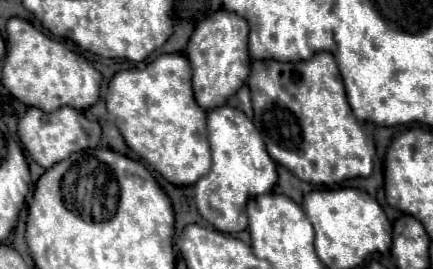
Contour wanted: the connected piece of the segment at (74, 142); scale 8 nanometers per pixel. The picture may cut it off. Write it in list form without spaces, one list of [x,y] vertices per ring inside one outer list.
[[[30,107],[26,111],[26,115],[18,121],[18,137],[24,145],[24,149],[44,169],[50,169],[56,161],[62,161],[64,157],[68,157],[80,149],[98,147],[100,135],[102,135],[100,125],[96,121],[88,121],[84,117],[84,113],[80,113],[78,109],[72,109],[72,107],[60,107],[52,113],[44,113],[42,109]]]

